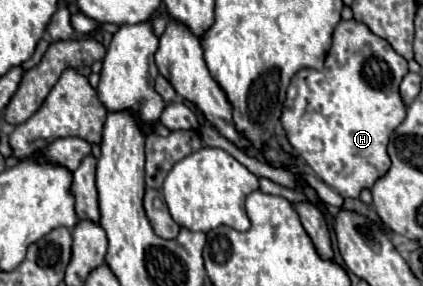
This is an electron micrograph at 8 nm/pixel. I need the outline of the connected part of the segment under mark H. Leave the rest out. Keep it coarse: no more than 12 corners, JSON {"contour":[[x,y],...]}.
{"contour":[[341,20],[281,108],[295,154],[343,198],[391,166],[407,60]]}

